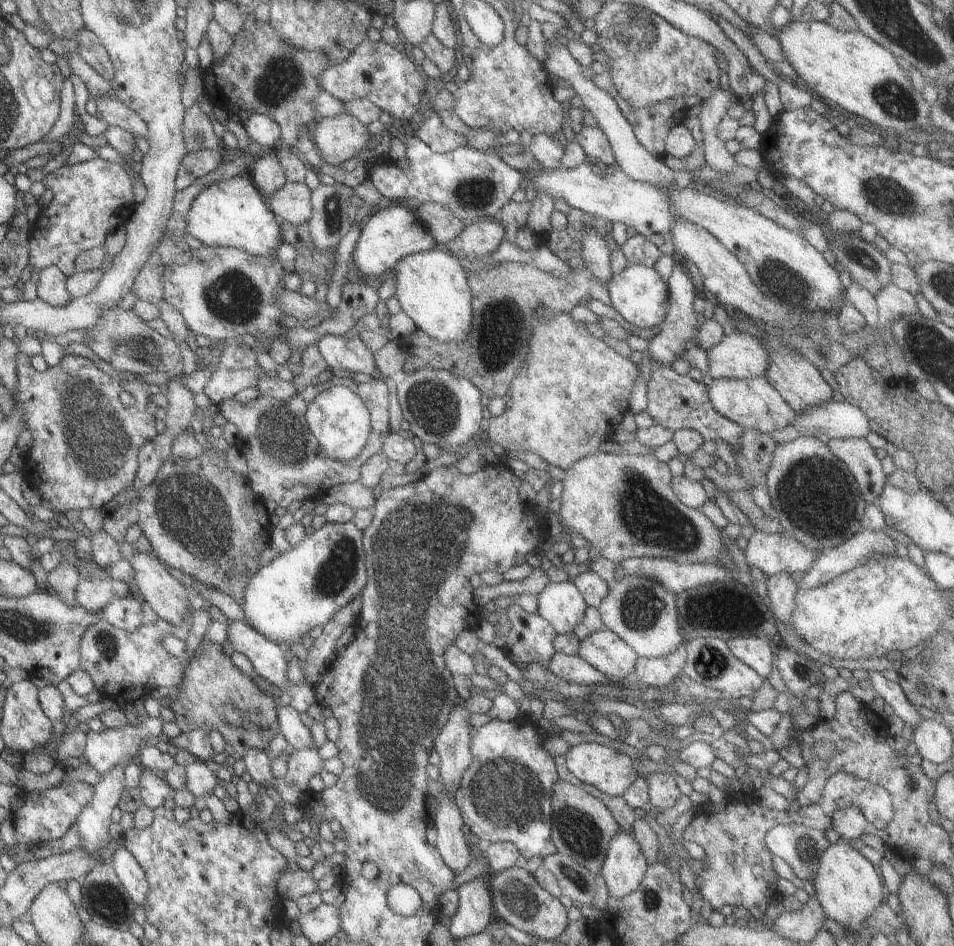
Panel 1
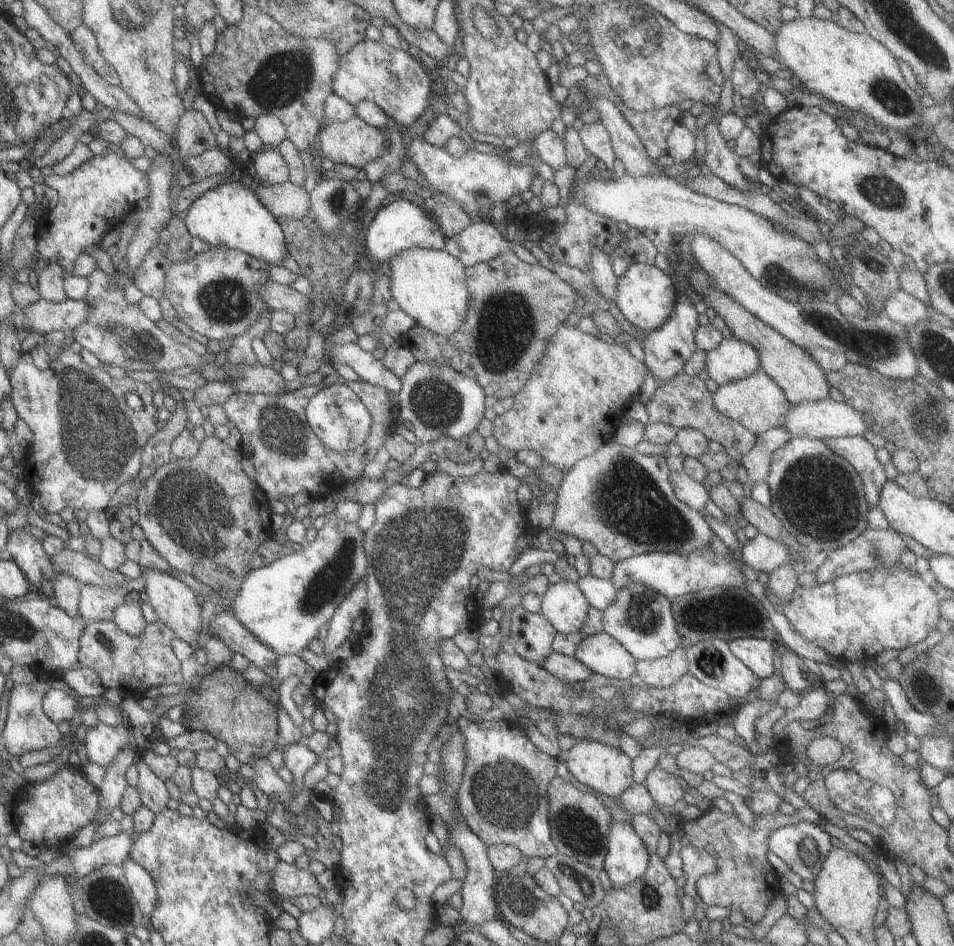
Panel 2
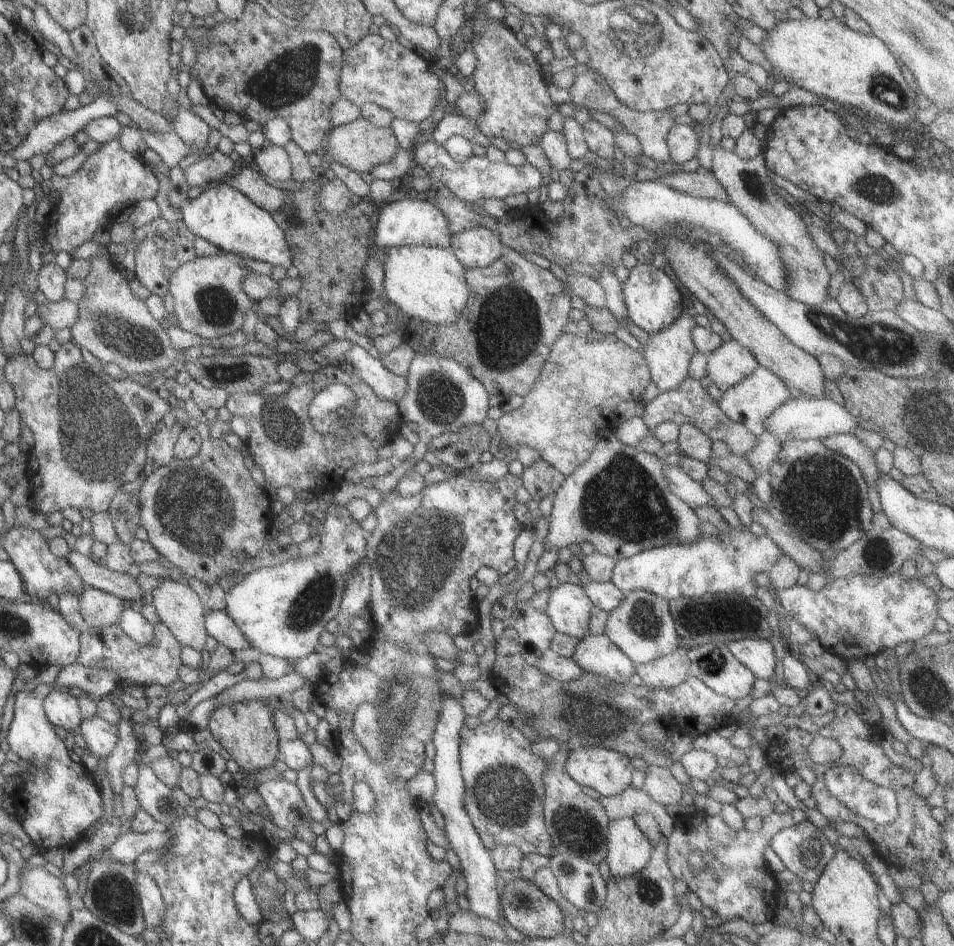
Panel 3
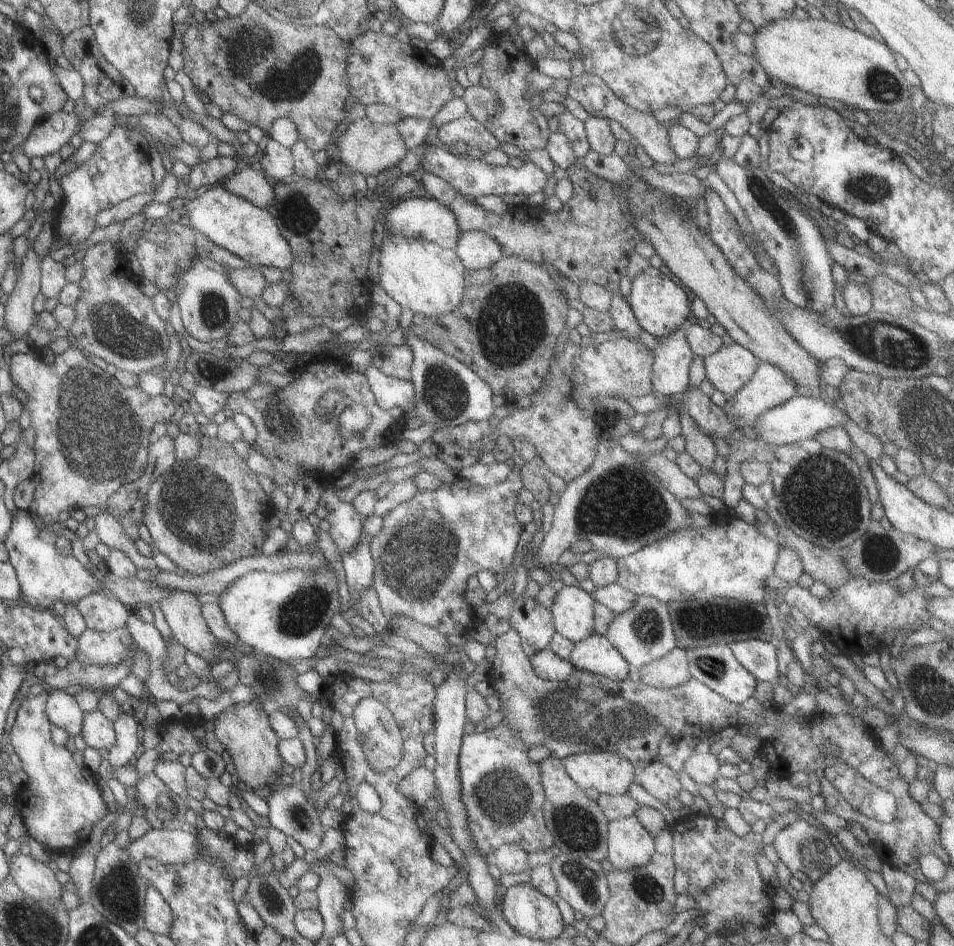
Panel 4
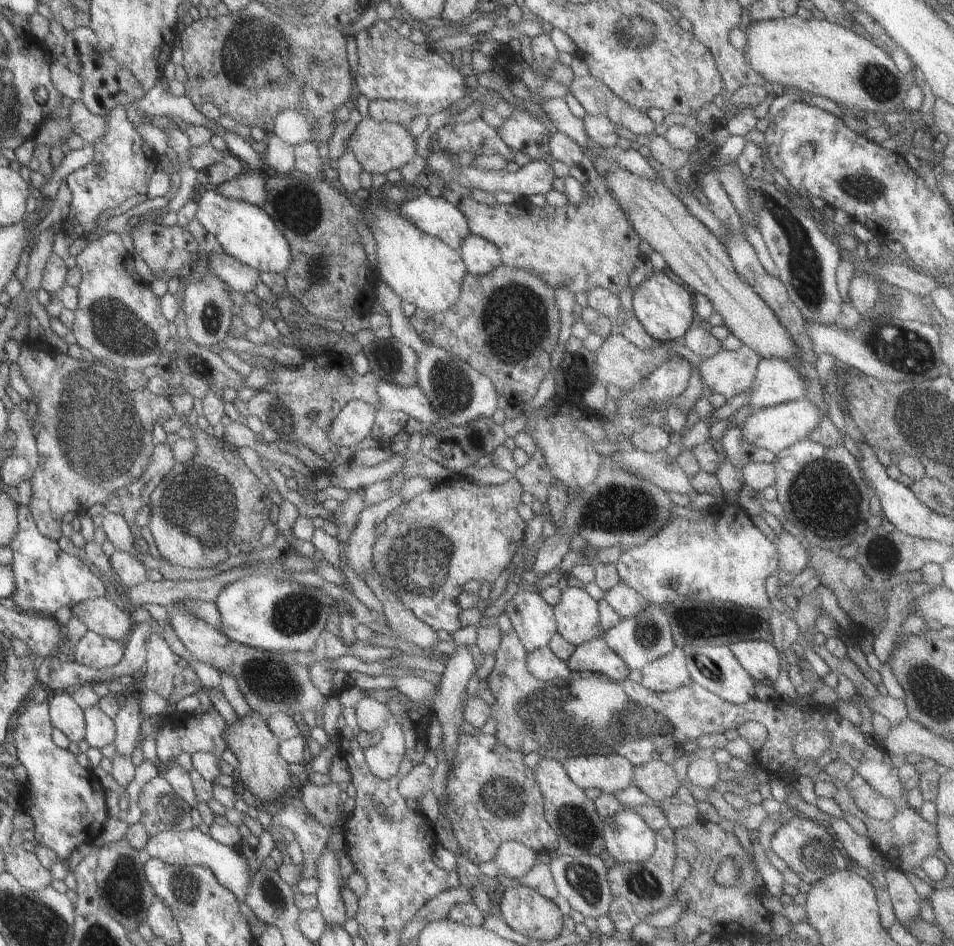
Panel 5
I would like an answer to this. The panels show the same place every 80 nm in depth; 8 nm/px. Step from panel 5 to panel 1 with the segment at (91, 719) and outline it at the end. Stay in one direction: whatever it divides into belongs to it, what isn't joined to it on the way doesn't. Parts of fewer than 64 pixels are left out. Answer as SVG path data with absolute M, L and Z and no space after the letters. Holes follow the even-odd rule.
M160 708L159 717L147 717L145 721L138 725L126 725L121 728L101 729L100 731L89 730L82 750L86 763L92 766L100 775L107 772L112 766L123 763L124 768L131 762L136 762L136 754L141 745L147 742L156 741L161 735L160 729L165 721L173 721L174 714L169 708Z

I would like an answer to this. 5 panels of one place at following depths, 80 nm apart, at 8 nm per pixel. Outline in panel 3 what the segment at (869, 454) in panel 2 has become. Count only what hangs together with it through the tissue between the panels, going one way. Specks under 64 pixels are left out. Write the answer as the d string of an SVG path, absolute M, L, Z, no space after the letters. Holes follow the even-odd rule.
M851 432L824 436L820 441L821 444L831 452L852 460L859 467L867 483L867 498L870 509L873 513L881 511L876 489L876 480L881 473L878 472L875 466L872 455L873 452L871 452L865 444L859 442Z

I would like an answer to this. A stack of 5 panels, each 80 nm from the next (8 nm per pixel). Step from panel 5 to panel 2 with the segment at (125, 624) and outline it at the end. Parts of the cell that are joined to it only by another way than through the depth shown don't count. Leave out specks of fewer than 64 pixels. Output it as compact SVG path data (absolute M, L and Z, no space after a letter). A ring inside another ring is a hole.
M141 575L127 579L115 590L81 583L78 586L78 613L86 623L111 621L114 609L127 600L126 594L131 590L143 594L144 580Z

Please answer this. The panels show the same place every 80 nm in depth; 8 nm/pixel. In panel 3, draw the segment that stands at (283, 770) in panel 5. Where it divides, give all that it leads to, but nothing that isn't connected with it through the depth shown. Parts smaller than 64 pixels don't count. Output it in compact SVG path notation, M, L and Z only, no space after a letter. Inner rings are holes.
M251 699L216 708L208 716L207 730L237 763L240 775L245 778L259 768L271 767L276 760L279 740L273 728L272 713L273 710L267 710L260 701Z

